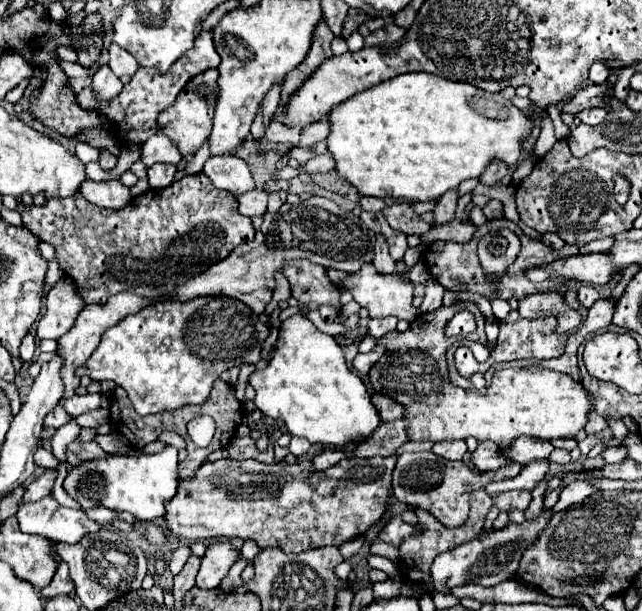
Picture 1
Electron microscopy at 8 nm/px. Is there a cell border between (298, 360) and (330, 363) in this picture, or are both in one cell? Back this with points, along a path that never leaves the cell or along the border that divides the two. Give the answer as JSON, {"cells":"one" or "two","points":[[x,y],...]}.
{"cells":"one","points":[[326,371]]}

